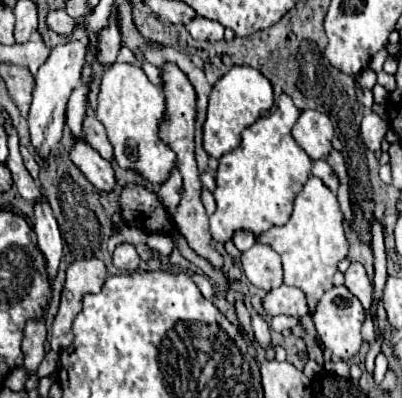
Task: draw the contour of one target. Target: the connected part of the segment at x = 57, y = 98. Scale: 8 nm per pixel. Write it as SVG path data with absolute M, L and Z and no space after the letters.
M67 41L63 45L57 45L51 49L47 61L39 67L39 71L35 75L33 103L31 103L31 111L29 111L29 133L31 133L31 145L35 147L35 153L43 161L47 161L51 149L61 141L67 99L73 93L73 89L79 87L79 83L81 83L85 53L87 53L87 45L83 41Z

